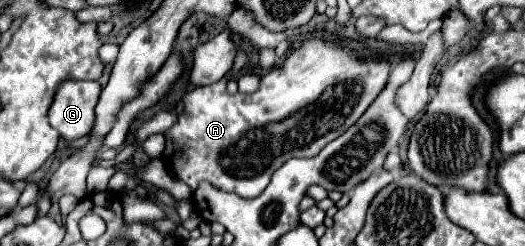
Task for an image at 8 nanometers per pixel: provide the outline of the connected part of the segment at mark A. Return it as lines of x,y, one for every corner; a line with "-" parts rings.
310,38
302,44
304,46
294,50
278,68
268,72
266,90
262,90
262,106
256,106
254,94
228,94
228,73
216,84
192,88
184,94
184,114
178,116
178,122
164,132
166,148
162,152
162,162
178,180
186,182
192,190
196,190
202,180
208,180
214,186
242,198
254,198
268,186
270,176
282,166
282,162
288,158
316,156
328,142
344,134
384,90
390,72
388,62
362,62
354,52
346,52
326,38

